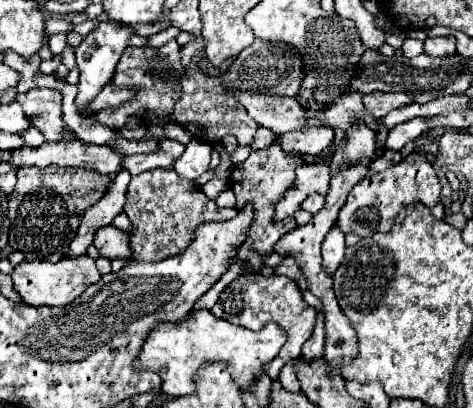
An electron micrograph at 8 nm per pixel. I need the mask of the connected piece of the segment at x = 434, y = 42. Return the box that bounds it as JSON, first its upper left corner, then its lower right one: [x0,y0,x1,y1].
[425,37,455,57]

